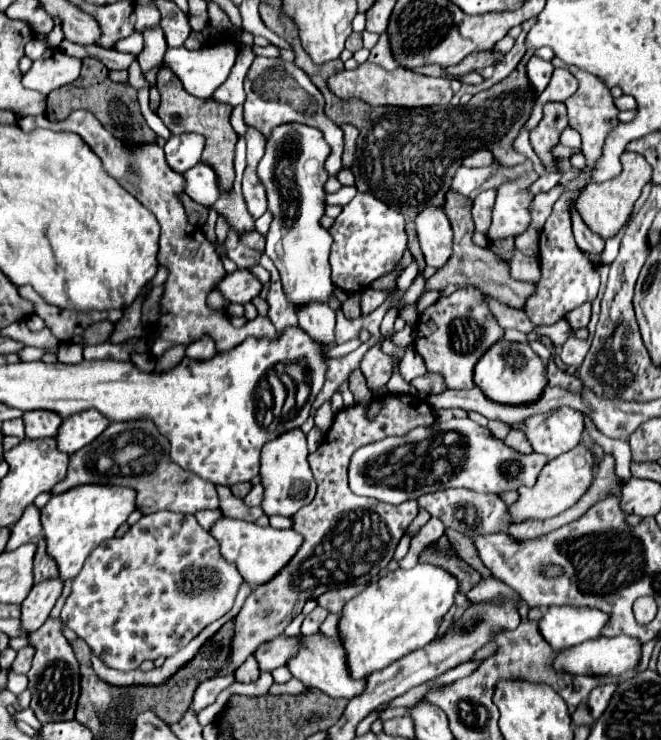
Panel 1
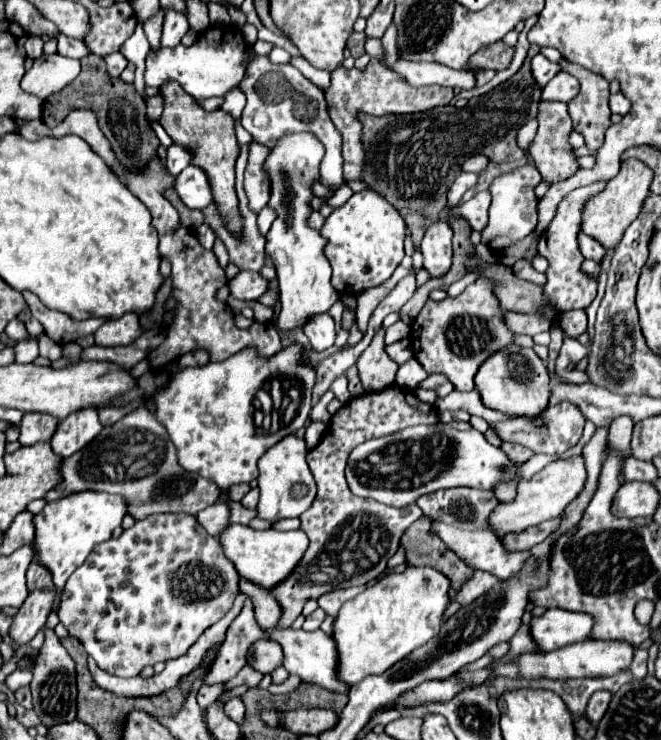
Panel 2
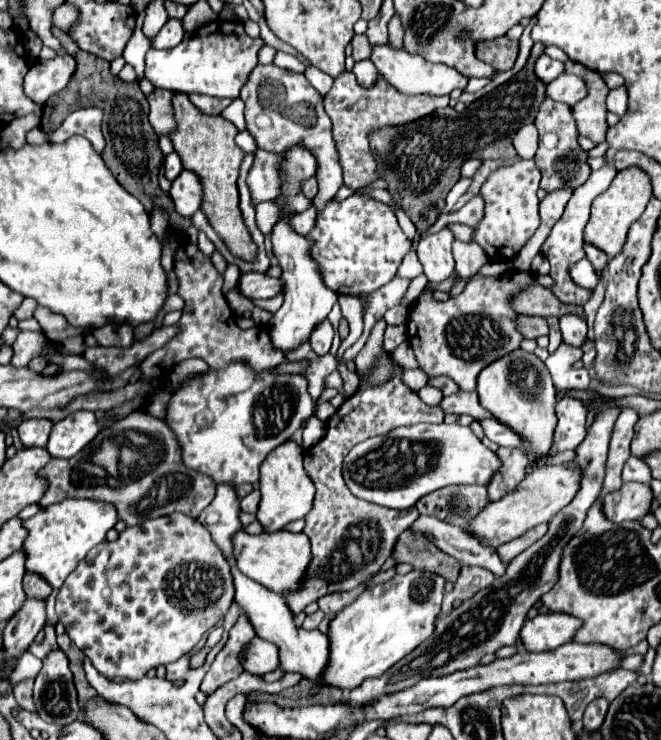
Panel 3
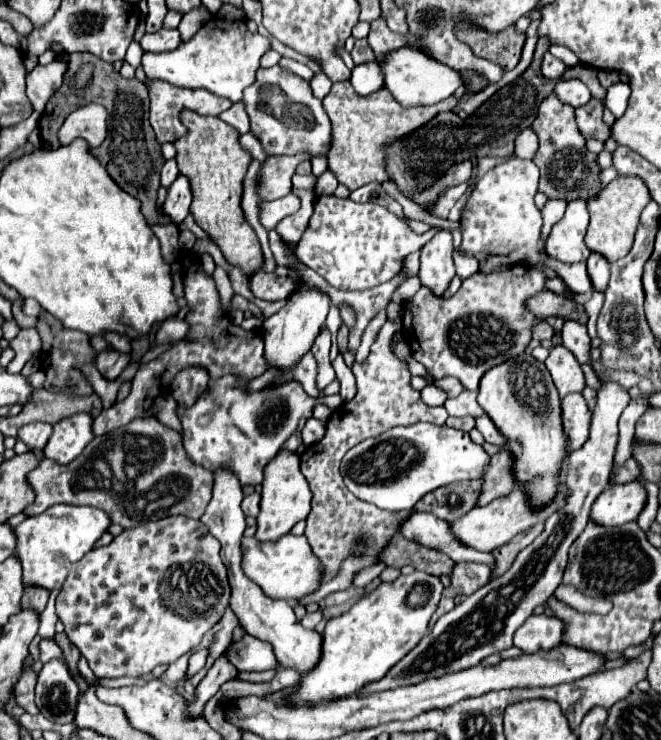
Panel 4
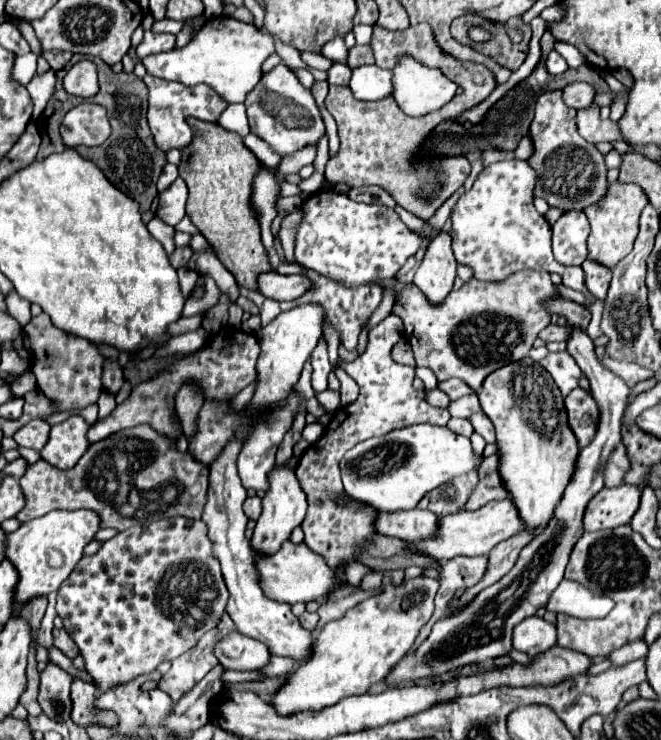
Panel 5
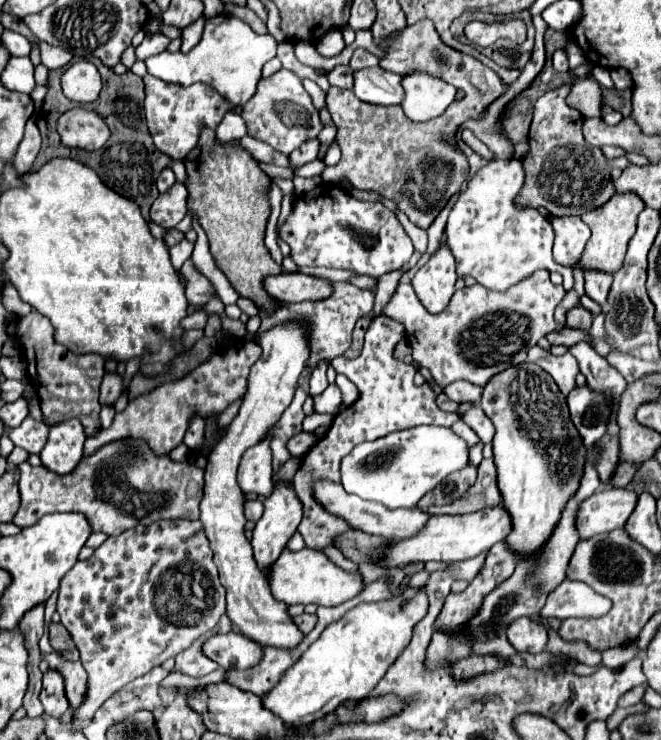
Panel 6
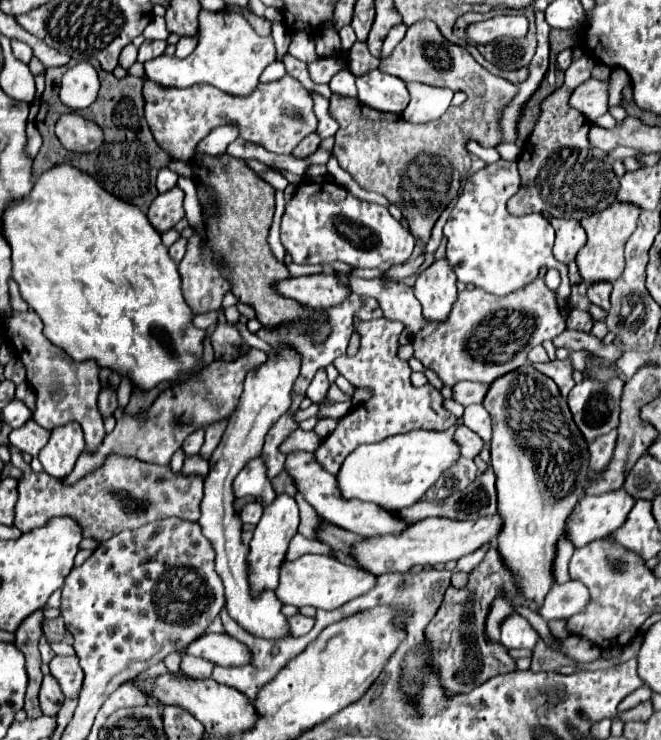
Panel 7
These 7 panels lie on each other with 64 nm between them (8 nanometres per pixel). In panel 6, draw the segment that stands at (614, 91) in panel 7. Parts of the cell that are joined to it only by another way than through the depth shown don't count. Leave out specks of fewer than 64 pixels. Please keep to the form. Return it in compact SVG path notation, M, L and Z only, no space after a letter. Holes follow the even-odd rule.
M614 68L610 70L610 76L614 80L614 90L626 90L626 88L632 88L632 78L626 70L622 68Z

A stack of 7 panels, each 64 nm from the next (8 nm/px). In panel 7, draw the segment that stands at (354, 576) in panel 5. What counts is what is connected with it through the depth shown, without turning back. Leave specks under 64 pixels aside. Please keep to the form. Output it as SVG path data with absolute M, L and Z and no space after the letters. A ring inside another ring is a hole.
M296 534L288 546L286 560L296 560L304 554L328 554L328 552L330 552L330 546L320 544L318 540L308 540L302 534Z

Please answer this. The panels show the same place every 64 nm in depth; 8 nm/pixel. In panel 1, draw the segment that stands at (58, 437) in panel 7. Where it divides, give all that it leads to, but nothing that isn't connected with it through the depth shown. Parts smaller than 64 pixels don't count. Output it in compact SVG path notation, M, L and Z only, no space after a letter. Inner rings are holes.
M94 410L68 416L68 420L60 424L60 430L56 434L56 446L60 452L74 454L76 450L84 448L94 438L98 438L108 428L108 424L110 420L106 416L100 416L100 412Z

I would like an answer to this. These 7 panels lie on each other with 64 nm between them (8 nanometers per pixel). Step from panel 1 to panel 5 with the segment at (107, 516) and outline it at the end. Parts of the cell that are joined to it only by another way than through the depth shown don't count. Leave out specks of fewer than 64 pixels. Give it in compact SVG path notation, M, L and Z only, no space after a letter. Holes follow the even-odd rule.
M52 510L52 512L40 516L32 522L22 524L16 532L6 536L4 558L18 572L18 584L16 584L16 592L12 598L12 604L14 604L12 616L18 616L20 608L28 600L38 598L38 596L48 596L50 592L60 588L60 584L68 578L72 568L82 558L84 546L90 544L90 540L98 532L98 528L100 528L100 518L96 516L96 512L90 512L90 510Z

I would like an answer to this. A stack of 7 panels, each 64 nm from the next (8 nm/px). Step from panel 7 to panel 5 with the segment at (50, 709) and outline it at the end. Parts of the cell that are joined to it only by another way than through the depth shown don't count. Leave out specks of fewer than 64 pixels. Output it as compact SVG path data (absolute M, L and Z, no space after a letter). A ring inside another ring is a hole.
M48 664L46 670L42 672L38 702L44 714L50 716L52 720L64 722L70 718L70 710L72 710L70 684L72 684L72 676L60 670L56 664Z

